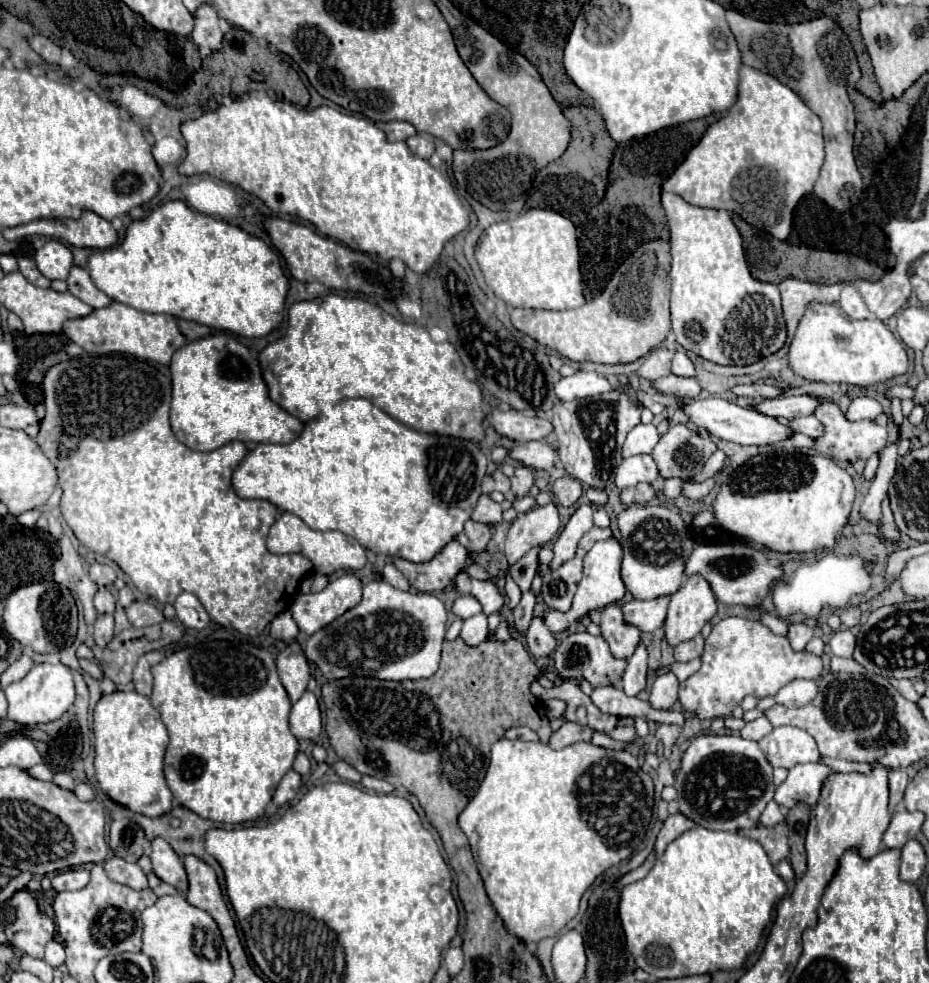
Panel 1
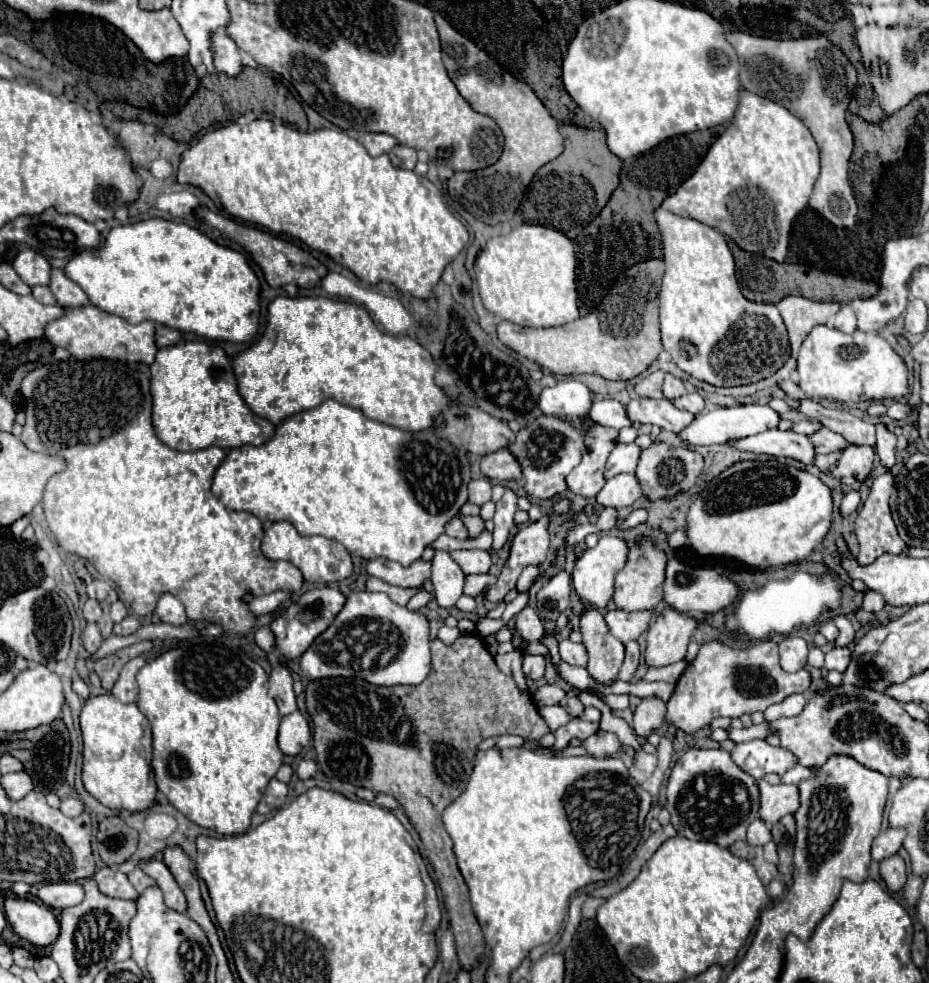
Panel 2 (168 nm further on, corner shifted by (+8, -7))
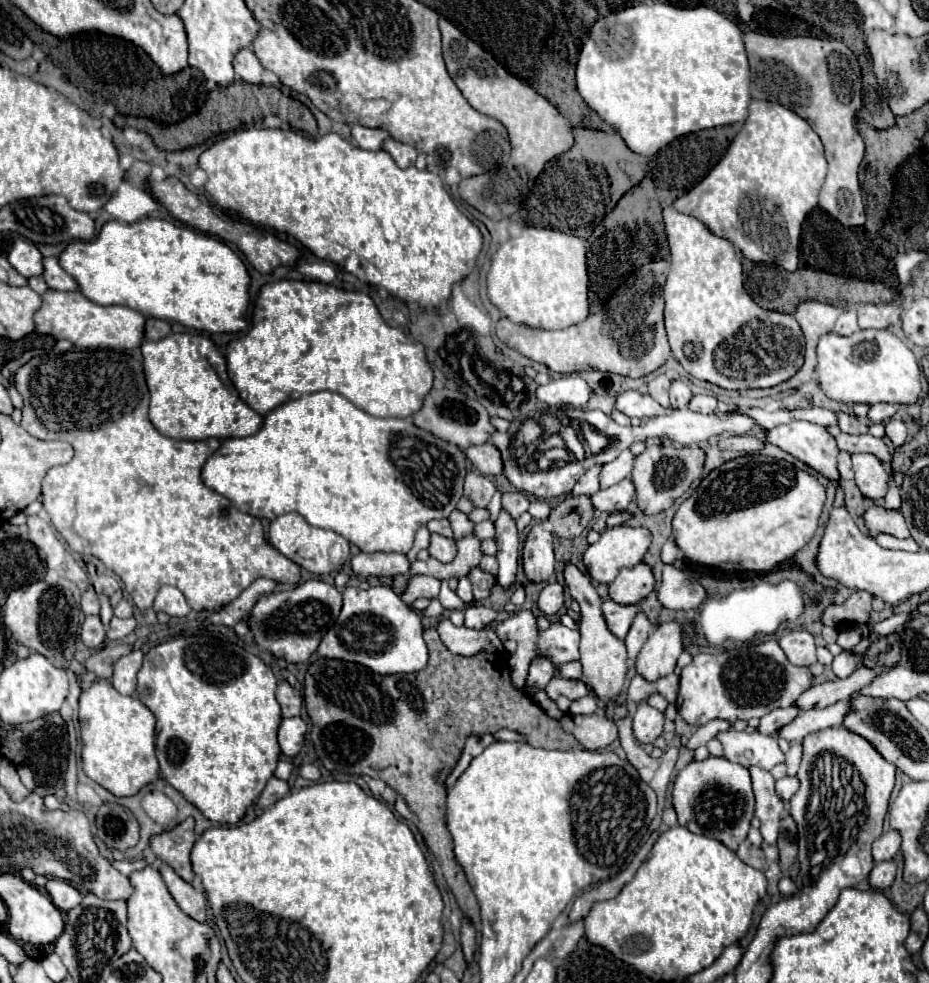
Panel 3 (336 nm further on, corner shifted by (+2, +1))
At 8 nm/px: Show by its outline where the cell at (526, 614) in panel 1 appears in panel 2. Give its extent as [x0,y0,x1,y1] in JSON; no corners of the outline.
[494,651,532,697]

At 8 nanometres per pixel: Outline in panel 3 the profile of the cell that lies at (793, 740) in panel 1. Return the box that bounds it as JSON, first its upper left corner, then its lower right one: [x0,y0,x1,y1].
[718,731,784,771]

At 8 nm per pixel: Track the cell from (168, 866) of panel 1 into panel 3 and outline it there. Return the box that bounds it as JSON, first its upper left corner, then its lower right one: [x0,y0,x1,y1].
[158,863,208,923]

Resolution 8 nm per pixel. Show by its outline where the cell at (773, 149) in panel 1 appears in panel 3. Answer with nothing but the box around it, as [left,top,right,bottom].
[672,101,826,271]

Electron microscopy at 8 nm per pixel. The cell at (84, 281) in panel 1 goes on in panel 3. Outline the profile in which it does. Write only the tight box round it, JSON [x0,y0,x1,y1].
[44,257,78,291]

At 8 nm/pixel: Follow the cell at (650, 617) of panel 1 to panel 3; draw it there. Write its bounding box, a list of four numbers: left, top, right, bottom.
[602,601,640,639]

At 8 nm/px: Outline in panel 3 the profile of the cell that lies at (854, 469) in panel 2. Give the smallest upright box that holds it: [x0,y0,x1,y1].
[852,453,888,501]

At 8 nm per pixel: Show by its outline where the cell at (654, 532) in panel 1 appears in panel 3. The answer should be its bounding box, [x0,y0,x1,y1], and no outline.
[610,561,656,605]

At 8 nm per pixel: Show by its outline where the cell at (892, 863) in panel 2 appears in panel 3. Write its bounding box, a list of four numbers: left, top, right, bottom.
[870,861,896,891]

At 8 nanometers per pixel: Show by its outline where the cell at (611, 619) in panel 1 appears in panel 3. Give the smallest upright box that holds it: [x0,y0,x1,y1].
[564,565,626,699]

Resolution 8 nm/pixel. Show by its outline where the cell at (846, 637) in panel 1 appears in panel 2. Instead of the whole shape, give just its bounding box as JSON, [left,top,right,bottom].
[824,647,852,673]

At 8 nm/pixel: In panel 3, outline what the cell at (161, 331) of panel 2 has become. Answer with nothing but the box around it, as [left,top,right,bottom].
[144,317,172,341]

